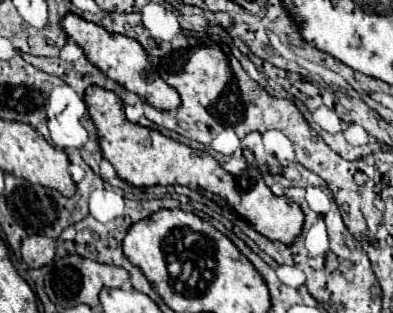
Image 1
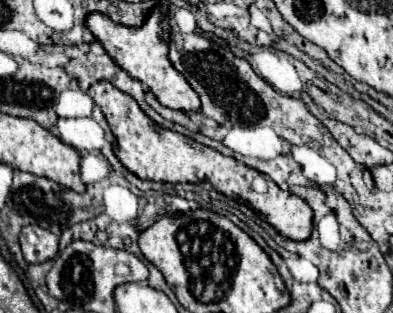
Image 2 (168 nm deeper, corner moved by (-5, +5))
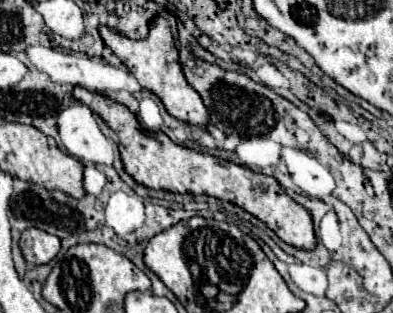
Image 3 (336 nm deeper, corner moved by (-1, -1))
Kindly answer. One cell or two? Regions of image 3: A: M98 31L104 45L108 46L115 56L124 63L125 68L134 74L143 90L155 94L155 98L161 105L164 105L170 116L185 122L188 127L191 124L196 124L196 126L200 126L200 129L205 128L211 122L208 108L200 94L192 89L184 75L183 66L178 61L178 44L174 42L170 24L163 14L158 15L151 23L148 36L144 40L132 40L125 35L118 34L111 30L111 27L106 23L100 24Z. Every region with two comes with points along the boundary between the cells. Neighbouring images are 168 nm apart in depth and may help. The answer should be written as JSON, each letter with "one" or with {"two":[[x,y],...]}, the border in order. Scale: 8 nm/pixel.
{"A":"one"}

